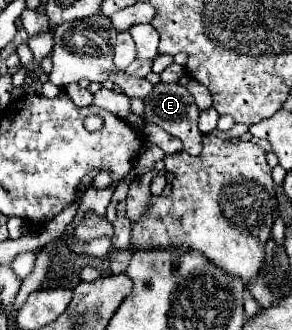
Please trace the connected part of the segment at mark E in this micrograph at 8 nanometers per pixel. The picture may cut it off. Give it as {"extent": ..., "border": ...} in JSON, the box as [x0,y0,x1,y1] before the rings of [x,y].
{"extent":[143,83,203,155],"border":[[[157,83],[153,93],[149,95],[149,101],[143,103],[149,123],[155,123],[169,135],[179,137],[189,155],[201,153],[203,135],[197,127],[199,109],[191,93],[183,85]]]}

